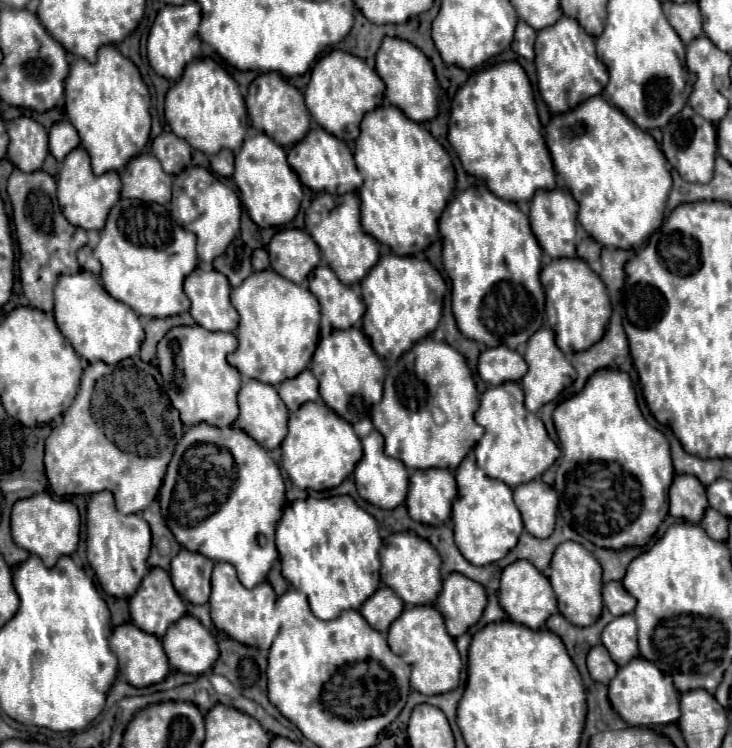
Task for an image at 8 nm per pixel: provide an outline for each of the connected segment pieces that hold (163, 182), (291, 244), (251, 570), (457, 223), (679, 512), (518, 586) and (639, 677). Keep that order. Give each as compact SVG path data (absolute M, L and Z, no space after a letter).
M140 154L128 162L120 172L122 196L136 198L142 202L168 204L172 196L172 176L166 174L160 162L150 154Z
M284 228L280 230L268 244L268 254L272 262L272 270L278 272L280 276L288 278L294 284L304 284L308 274L320 264L320 250L316 242L312 242L312 236L306 230L298 228Z
M204 422L192 426L176 444L176 452L172 456L172 462L168 464L158 500L168 528L184 548L196 550L198 554L204 554L214 562L230 562L232 566L236 566L238 578L246 588L254 588L256 584L266 580L266 574L278 560L274 530L282 516L286 496L278 464L256 440L248 438L248 434L234 428L222 430Z
M474 186L454 196L446 206L440 218L440 234L444 240L444 270L452 282L452 312L460 332L488 348L508 344L508 348L520 350L526 346L528 338L542 328L546 318L544 290L540 284L542 248L528 226L528 216L522 214L516 204L496 198L486 186Z
M676 476L670 488L670 514L686 522L698 524L708 508L706 488L692 476Z
M514 562L510 564L504 572L502 572L502 578L500 578L500 606L506 610L506 614L522 624L522 626L528 626L532 630L538 630L546 624L546 620L558 612L558 604L556 604L556 596L554 596L554 590L548 582L548 578L536 570L530 562Z
M634 658L626 666L618 668L618 674L610 682L608 700L628 726L674 724L680 718L680 694L674 688L672 678L662 674L656 666L652 666L652 662L644 658Z

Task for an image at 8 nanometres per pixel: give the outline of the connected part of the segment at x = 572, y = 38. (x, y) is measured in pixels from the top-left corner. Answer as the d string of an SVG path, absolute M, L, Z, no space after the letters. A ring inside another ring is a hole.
M562 16L556 24L540 30L534 50L538 90L552 114L572 110L584 102L584 98L600 94L608 84L608 68L596 54L594 38L586 34L574 18Z

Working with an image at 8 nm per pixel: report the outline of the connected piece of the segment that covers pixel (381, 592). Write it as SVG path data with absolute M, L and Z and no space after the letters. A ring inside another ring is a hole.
M382 586L376 590L376 594L372 594L372 598L368 598L362 604L360 614L374 630L386 634L390 624L400 616L402 610L404 610L404 602L396 594L392 594L388 586Z

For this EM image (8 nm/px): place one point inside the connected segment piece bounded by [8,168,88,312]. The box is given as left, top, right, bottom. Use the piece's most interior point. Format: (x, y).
(48, 242)

